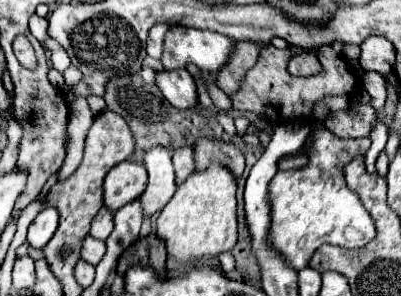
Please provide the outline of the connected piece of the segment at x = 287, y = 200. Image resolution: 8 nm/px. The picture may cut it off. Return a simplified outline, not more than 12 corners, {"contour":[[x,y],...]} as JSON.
{"contour":[[323,127],[303,170],[269,182],[269,246],[303,270],[375,222],[343,180],[369,138]]}

